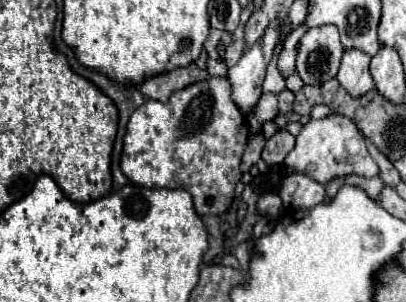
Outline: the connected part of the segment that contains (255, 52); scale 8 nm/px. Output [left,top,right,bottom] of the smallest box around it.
[229,20,283,116]

